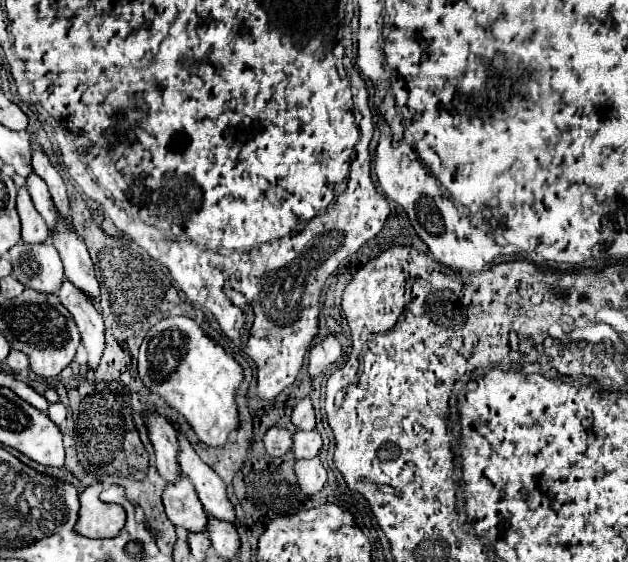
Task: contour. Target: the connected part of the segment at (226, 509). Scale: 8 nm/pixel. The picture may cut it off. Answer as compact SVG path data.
M179 435L179 443L181 443L181 469L193 481L207 513L213 513L215 519L225 519L231 525L235 525L235 507L227 497L227 485L223 483L223 479L197 457L195 449L183 435Z

